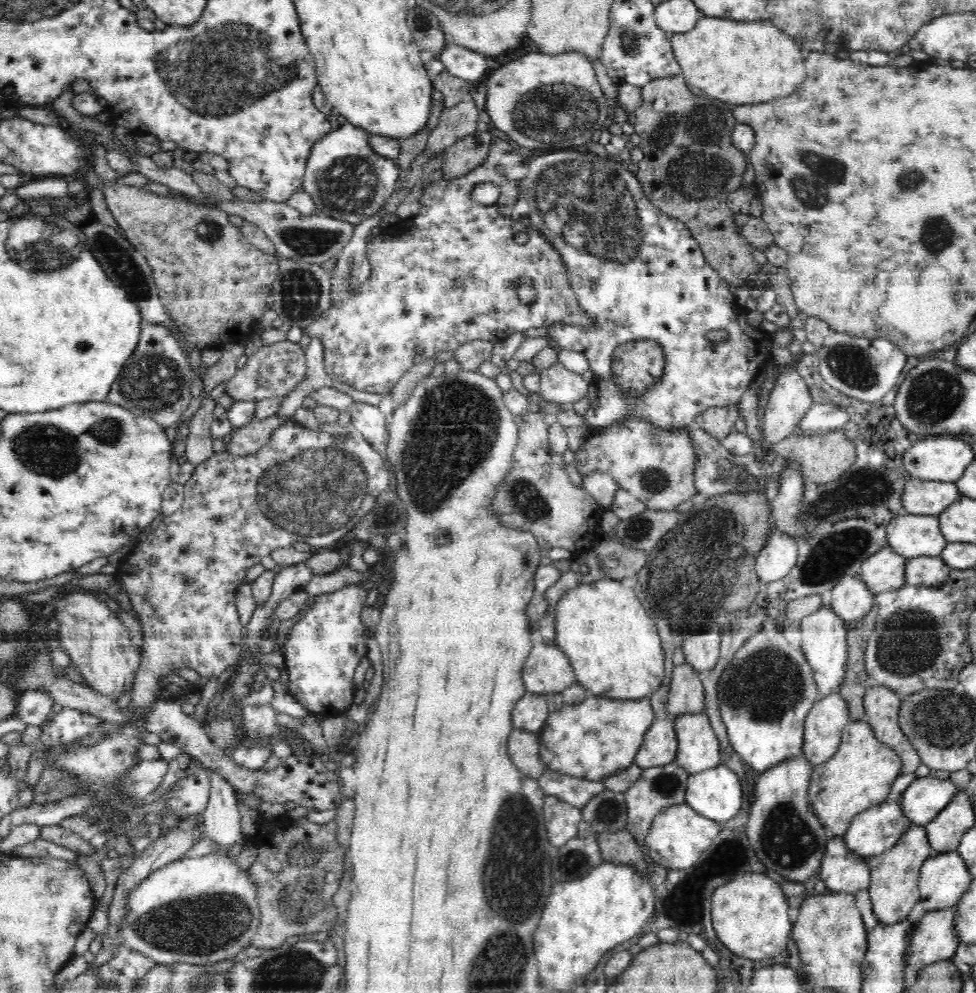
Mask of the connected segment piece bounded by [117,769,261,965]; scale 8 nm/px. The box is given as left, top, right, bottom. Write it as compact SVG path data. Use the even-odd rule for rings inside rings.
M219 769L209 770L209 788L210 799L202 813L202 829L206 838L215 842L217 849L204 856L181 858L154 870L138 881L125 898L125 917L117 930L122 944L142 953L157 964L188 962L206 965L228 958L242 957L244 947L250 944L250 938L259 926L261 912L257 906L255 884L244 874L236 859L228 856L230 846L234 846L242 835L236 790Z

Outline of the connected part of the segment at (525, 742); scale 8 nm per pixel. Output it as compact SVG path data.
M514 729L508 738L508 754L514 765L526 776L537 780L545 774L545 766L540 762L540 740L538 734Z

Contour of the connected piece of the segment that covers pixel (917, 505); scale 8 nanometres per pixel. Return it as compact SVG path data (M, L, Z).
M911 477L904 487L902 501L906 513L937 515L959 497L955 483Z

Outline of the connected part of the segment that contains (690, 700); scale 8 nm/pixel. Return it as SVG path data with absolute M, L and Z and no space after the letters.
M687 663L674 667L673 670L665 706L668 718L676 720L680 713L701 712L705 696L699 674Z

